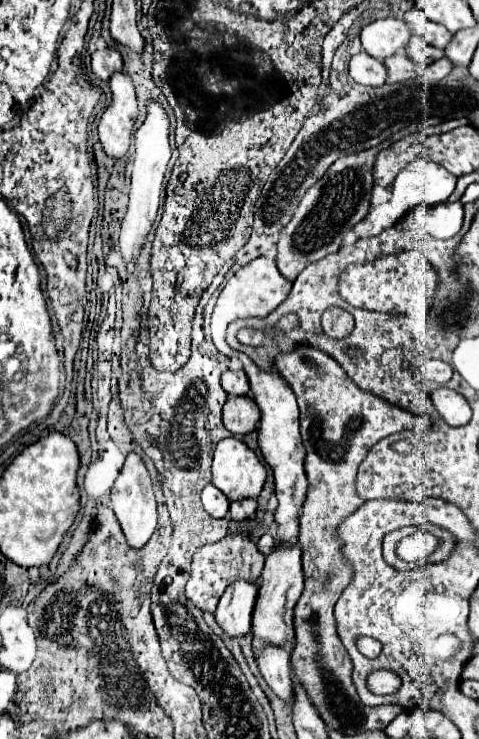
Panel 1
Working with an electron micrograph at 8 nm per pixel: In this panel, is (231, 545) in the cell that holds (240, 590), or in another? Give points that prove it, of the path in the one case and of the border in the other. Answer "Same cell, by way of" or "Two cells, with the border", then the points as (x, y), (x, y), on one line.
Two cells, with the border (215, 614), (219, 599), (221, 598), (221, 595), (225, 592), (225, 589), (229, 585), (232, 585), (235, 581), (240, 580), (259, 583)

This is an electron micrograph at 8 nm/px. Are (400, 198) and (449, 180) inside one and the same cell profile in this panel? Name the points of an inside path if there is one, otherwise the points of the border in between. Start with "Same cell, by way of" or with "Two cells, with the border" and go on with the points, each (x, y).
Same cell, by way of (406, 192)

